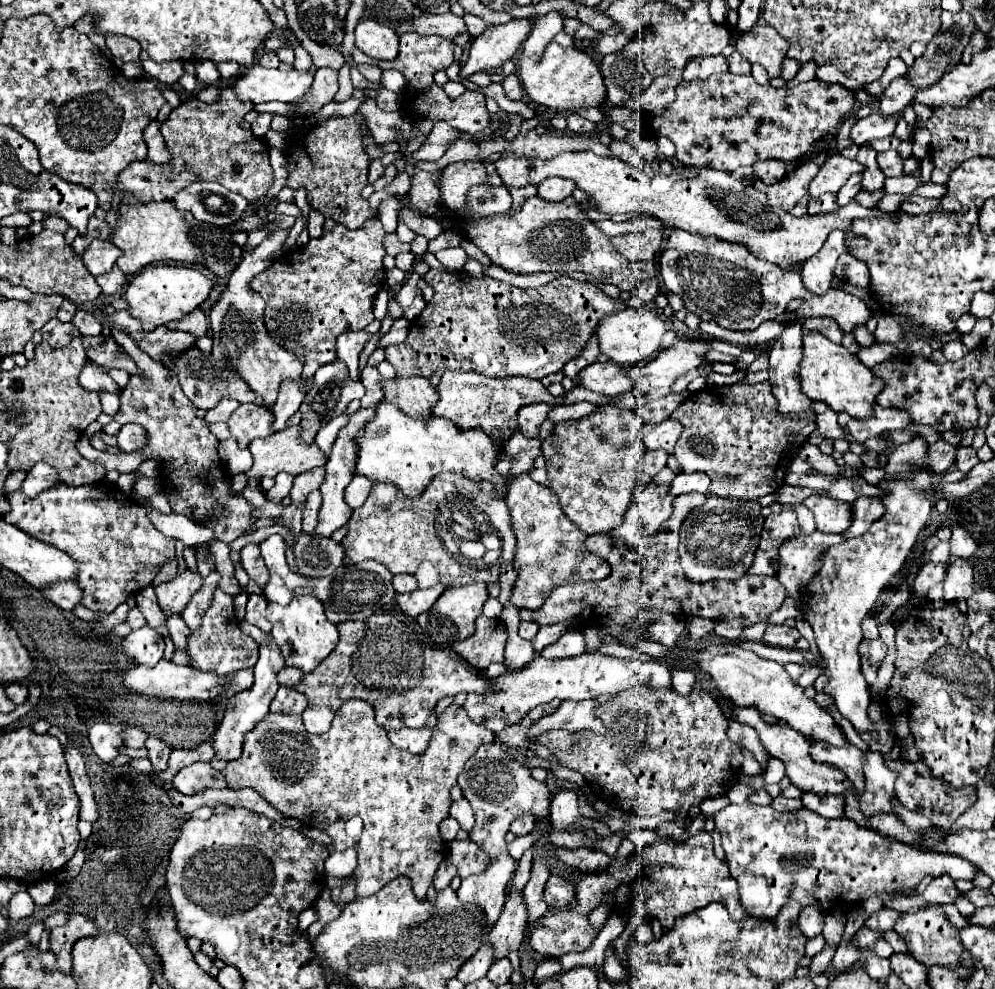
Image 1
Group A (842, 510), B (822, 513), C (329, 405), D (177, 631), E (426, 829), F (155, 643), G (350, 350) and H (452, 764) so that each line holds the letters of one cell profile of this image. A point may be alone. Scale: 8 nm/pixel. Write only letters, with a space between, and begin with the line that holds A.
A B
C
D
E H
F
G

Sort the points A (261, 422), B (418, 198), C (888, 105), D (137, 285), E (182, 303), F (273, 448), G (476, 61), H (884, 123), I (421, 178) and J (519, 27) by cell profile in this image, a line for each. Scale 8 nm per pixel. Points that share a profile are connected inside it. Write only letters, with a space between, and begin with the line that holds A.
A
B I
C
D E
F
G J
H

